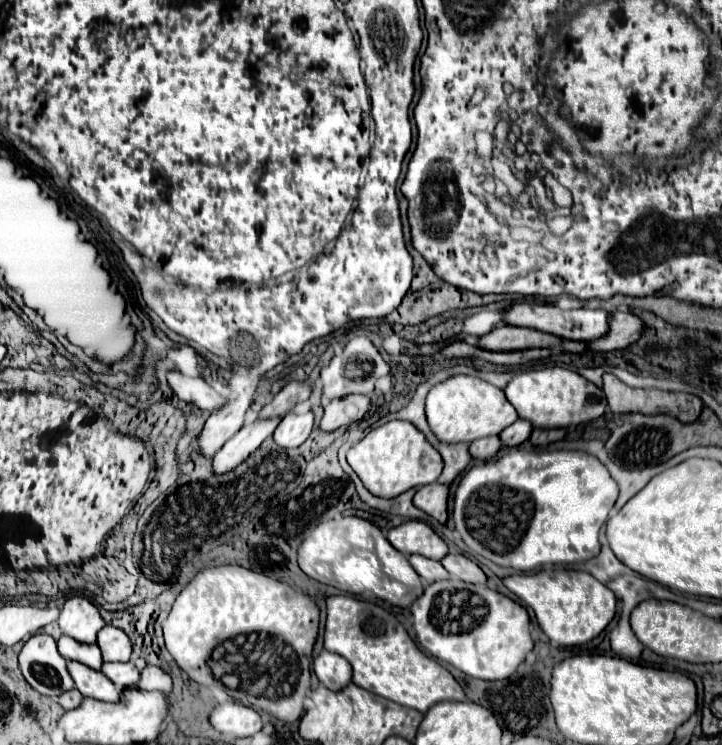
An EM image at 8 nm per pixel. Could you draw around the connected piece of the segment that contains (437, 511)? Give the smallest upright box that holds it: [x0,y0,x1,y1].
[413,484,449,522]

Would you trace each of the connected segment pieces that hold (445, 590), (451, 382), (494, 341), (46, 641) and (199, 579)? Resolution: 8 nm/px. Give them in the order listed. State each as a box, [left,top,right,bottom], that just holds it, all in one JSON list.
[[411,580,533,680],[427,376,519,444],[477,326,585,352],[19,634,73,696],[163,566,319,722]]

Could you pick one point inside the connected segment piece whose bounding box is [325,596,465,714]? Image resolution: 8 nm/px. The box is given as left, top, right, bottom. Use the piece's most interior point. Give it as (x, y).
(385, 660)

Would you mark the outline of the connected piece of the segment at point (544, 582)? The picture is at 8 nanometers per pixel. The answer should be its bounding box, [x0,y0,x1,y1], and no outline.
[503,570,617,646]

